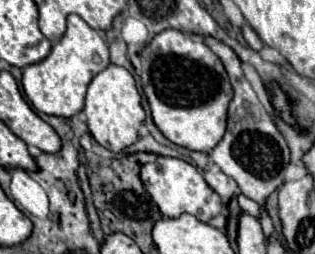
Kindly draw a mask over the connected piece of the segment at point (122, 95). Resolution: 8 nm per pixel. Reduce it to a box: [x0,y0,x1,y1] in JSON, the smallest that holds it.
[84,64,144,152]

